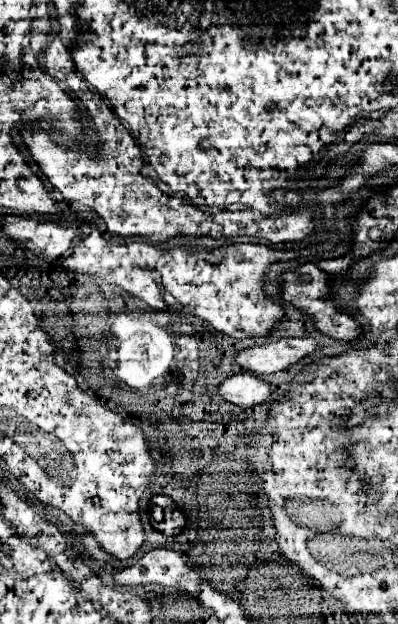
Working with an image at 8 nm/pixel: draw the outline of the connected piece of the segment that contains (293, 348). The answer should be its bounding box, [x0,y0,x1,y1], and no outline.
[236,339,316,375]

